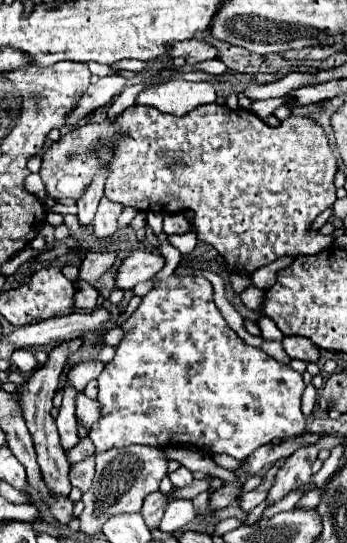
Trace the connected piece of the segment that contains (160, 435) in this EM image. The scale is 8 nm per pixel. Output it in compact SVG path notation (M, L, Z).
M171 275L165 281L159 281L139 303L137 311L121 325L123 339L115 345L115 357L111 363L105 365L105 369L99 375L99 401L101 401L101 411L103 415L99 417L99 423L95 423L93 431L89 437L93 437L93 445L97 451L107 451L111 447L127 447L127 445L151 445L151 447L175 447L175 445L185 445L185 447L195 447L203 449L209 455L217 453L227 453L235 459L247 459L257 447L267 445L275 439L291 439L295 435L301 435L305 431L305 415L301 413L301 395L305 391L305 383L301 379L301 373L293 371L289 365L277 363L271 359L263 349L247 345L243 339L237 337L235 331L229 329L225 323L221 311L213 303L213 287L205 277L199 275Z

